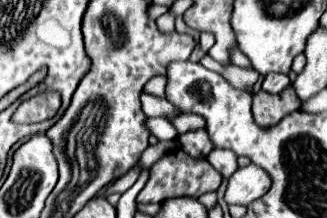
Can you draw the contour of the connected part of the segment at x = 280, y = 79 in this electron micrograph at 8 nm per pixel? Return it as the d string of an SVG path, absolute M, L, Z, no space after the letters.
M268 73L262 81L262 89L266 93L280 93L280 91L284 91L284 87L290 87L290 85L292 85L292 81L284 73Z

